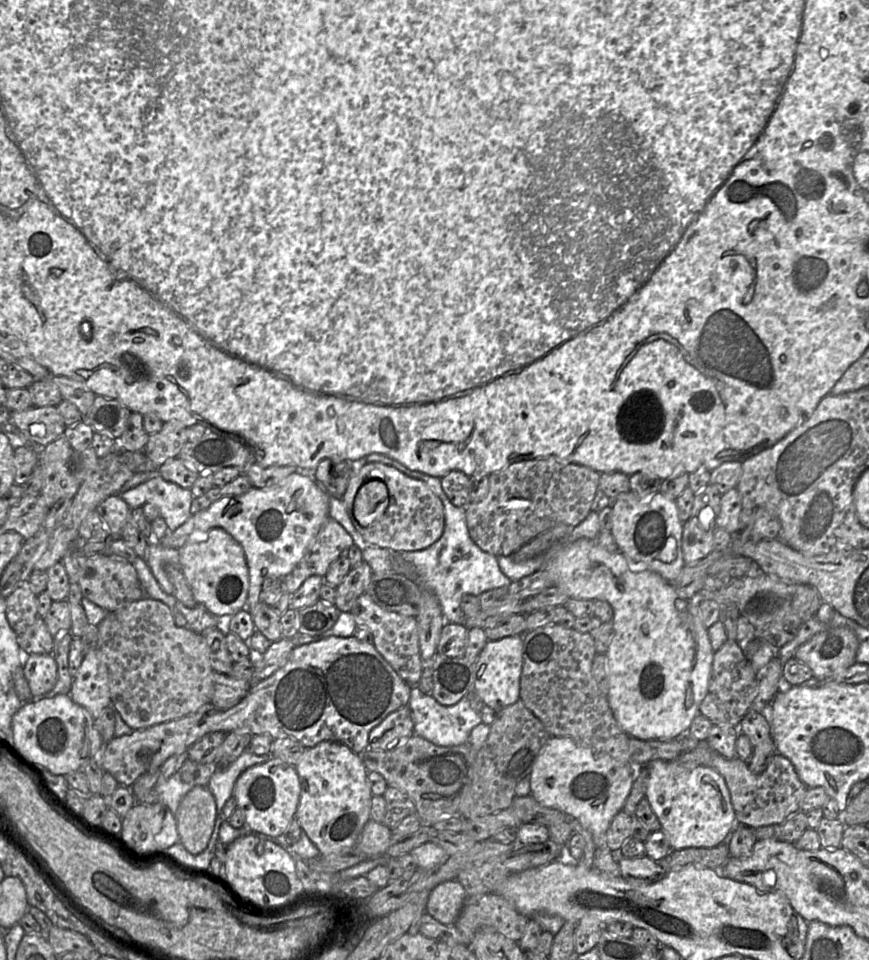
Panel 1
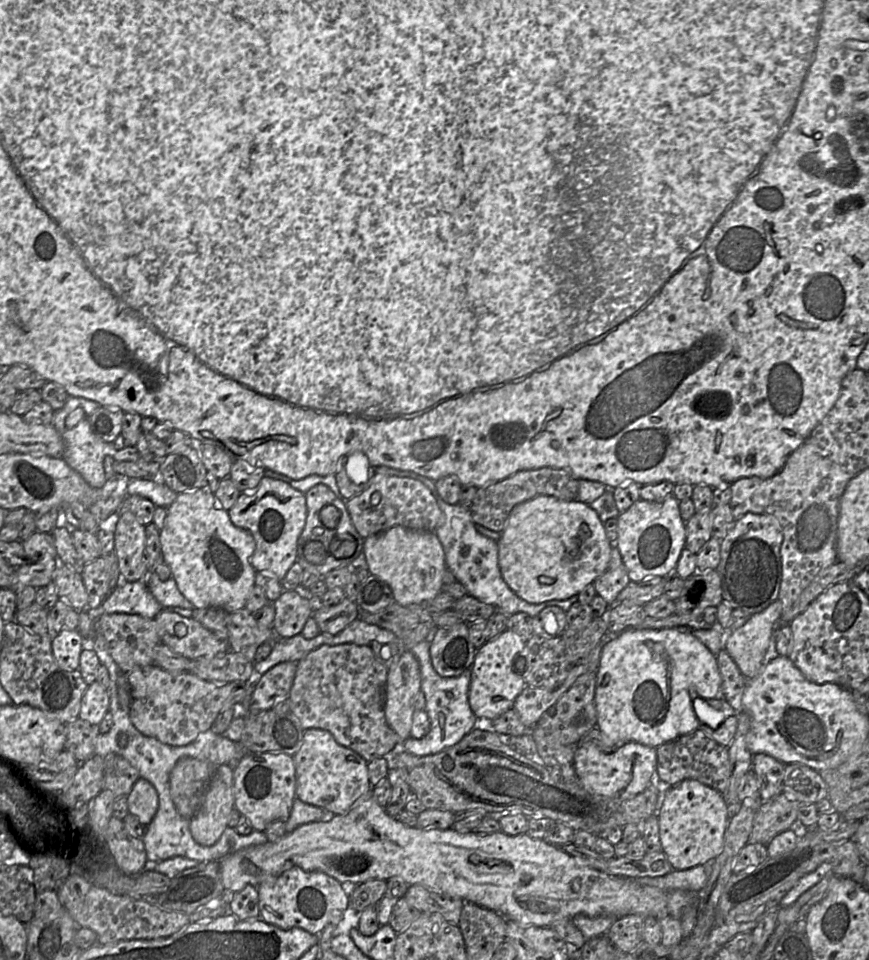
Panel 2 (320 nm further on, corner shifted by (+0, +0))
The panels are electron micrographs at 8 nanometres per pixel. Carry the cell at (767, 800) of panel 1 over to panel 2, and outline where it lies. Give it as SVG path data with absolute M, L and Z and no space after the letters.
M700 728L657 747L656 751L656 774L665 787L693 779L714 788L721 794L727 792L730 776L728 747L718 744Z

